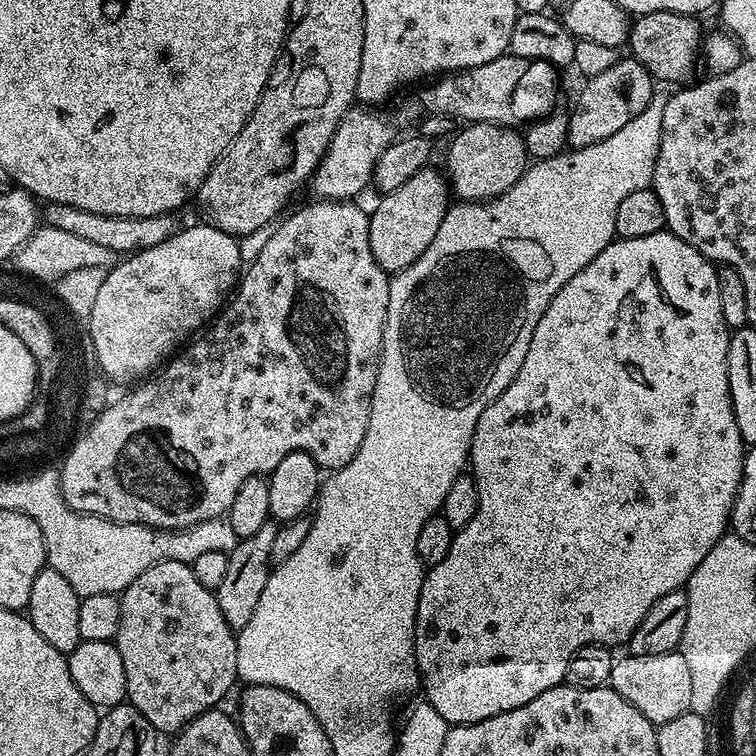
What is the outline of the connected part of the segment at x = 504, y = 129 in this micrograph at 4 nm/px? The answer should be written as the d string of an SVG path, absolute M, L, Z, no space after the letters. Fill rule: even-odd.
M468 122L461 128L464 129L451 137L453 140L448 148L448 172L446 171L446 180L455 199L460 202L479 202L491 200L510 190L510 186L522 178L530 163L523 135L515 127L503 124Z

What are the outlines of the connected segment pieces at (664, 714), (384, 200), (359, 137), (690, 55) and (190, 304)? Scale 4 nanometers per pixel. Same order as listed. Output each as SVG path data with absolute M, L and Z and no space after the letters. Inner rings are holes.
M680 651L666 654L646 654L634 656L624 654L624 657L613 659L608 684L638 714L642 714L651 724L661 725L670 722L670 718L678 718L678 714L690 709L690 670L686 667L686 658Z
M429 166L416 172L410 182L402 182L398 190L383 193L379 197L376 209L371 209L368 217L370 226L370 250L374 254L374 262L382 266L382 270L395 274L406 270L430 246L434 234L438 234L438 226L442 226L442 218L450 207L450 188L445 177L440 176Z
M353 106L345 112L344 117L338 122L338 130L328 143L328 149L320 159L320 165L312 175L310 189L313 197L322 200L352 200L363 190L372 184L374 166L392 141L397 139L396 124L387 116L372 106Z
M658 10L657 12L641 12L639 15L635 17L631 21L629 30L628 30L628 43L626 45L627 51L629 52L631 59L637 60L638 62L642 62L642 66L646 66L646 70L652 76L653 81L660 82L660 80L669 80L670 83L676 84L672 86L684 86L689 83L697 75L696 72L696 62L698 66L698 61L701 59L702 56L702 33L700 34L700 24L695 15L692 14L685 14L683 12L667 12L666 10Z
M197 222L197 224L190 225L189 228L182 229L181 227L179 230L174 231L166 241L162 241L156 246L150 246L149 248L131 253L127 258L121 259L124 261L120 265L117 263L115 266L109 267L104 273L102 287L98 289L98 295L94 301L94 310L90 310L90 314L86 317L88 332L92 335L92 348L96 351L96 360L100 363L101 370L109 372L112 376L116 376L121 372L126 379L132 380L128 382L136 382L141 378L147 377L149 374L155 373L189 337L199 333L223 309L226 297L235 289L238 277L242 272L240 244L241 241L237 237L218 230L213 224Z

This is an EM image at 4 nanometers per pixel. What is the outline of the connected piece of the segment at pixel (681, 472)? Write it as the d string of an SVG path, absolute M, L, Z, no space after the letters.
M667 230L658 234L646 234L646 238L613 239L612 243L606 246L606 250L602 250L602 254L598 254L598 258L594 258L594 262L590 262L590 266L578 270L578 274L574 274L574 278L570 278L570 282L566 282L566 286L562 286L562 290L558 290L558 294L554 294L546 314L542 314L542 318L538 318L538 326L534 326L534 338L530 338L526 358L522 358L522 366L518 366L518 374L514 374L510 386L506 386L506 390L502 390L502 394L498 398L494 398L494 402L490 402L490 406L486 406L486 410L482 410L482 414L474 426L474 438L470 453L470 474L478 486L478 510L474 514L474 518L470 518L470 522L466 522L466 526L453 535L446 558L442 558L442 562L431 565L425 571L422 594L418 594L416 669L420 672L422 692L424 688L422 696L430 706L434 706L438 710L438 714L442 714L449 726L482 722L491 716L506 714L510 710L518 710L518 706L526 706L526 702L534 702L534 698L538 698L538 694L551 688L557 688L564 683L566 666L572 655L582 646L587 644L627 645L634 630L638 630L638 622L642 622L642 618L646 618L646 610L650 610L650 606L654 606L654 602L658 602L658 598L662 598L662 594L681 591L687 585L690 574L696 569L698 562L702 562L702 558L706 558L706 554L710 554L714 542L718 542L718 538L722 538L729 531L732 504L736 500L744 469L746 445L742 434L738 434L738 422L734 422L734 406L730 398L730 382L726 366L730 329L728 323L722 318L722 302L718 302L716 269L717 265L713 261L698 254L698 250L694 250L694 246L690 246L682 238L678 238Z

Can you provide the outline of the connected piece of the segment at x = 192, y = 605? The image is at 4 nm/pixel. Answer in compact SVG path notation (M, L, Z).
M163 560L150 566L120 596L120 621L114 643L126 669L127 703L135 706L157 733L179 733L196 716L215 709L232 683L237 683L236 637L226 618L222 618L222 610L218 610L215 591L194 578L192 565Z

